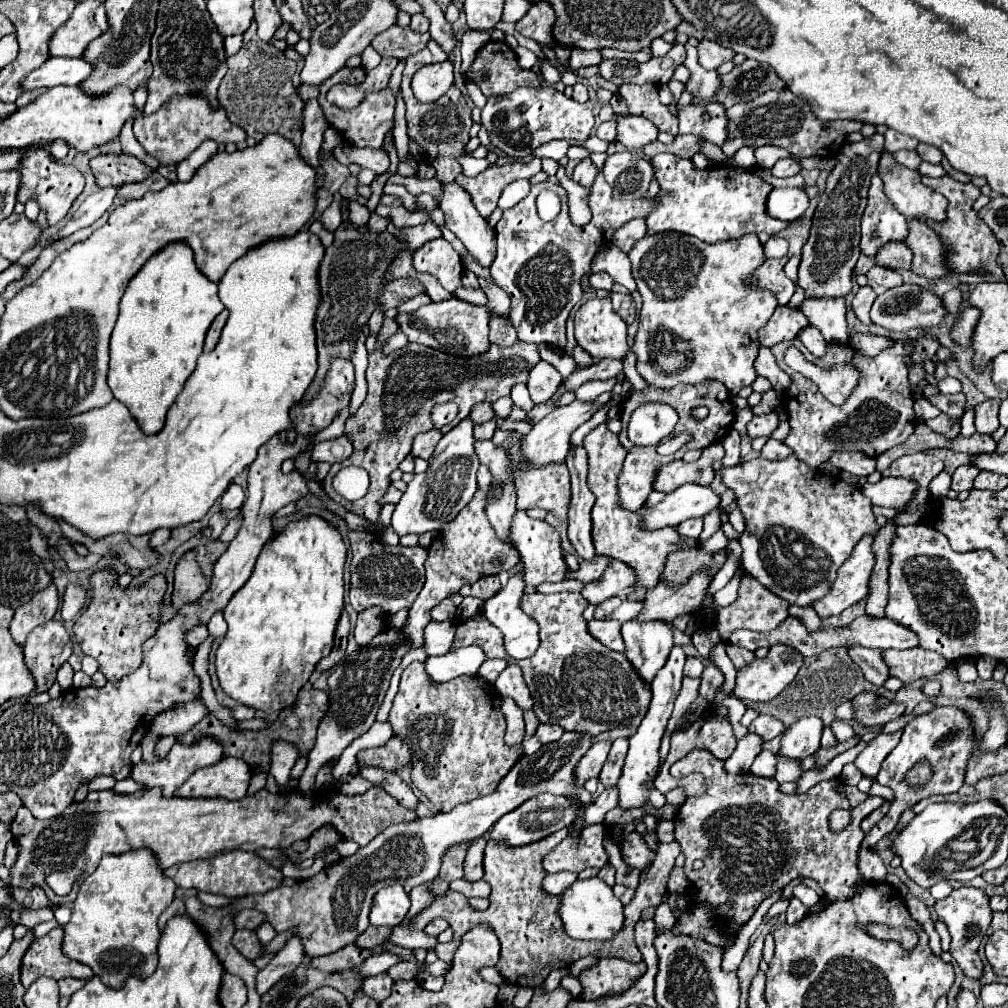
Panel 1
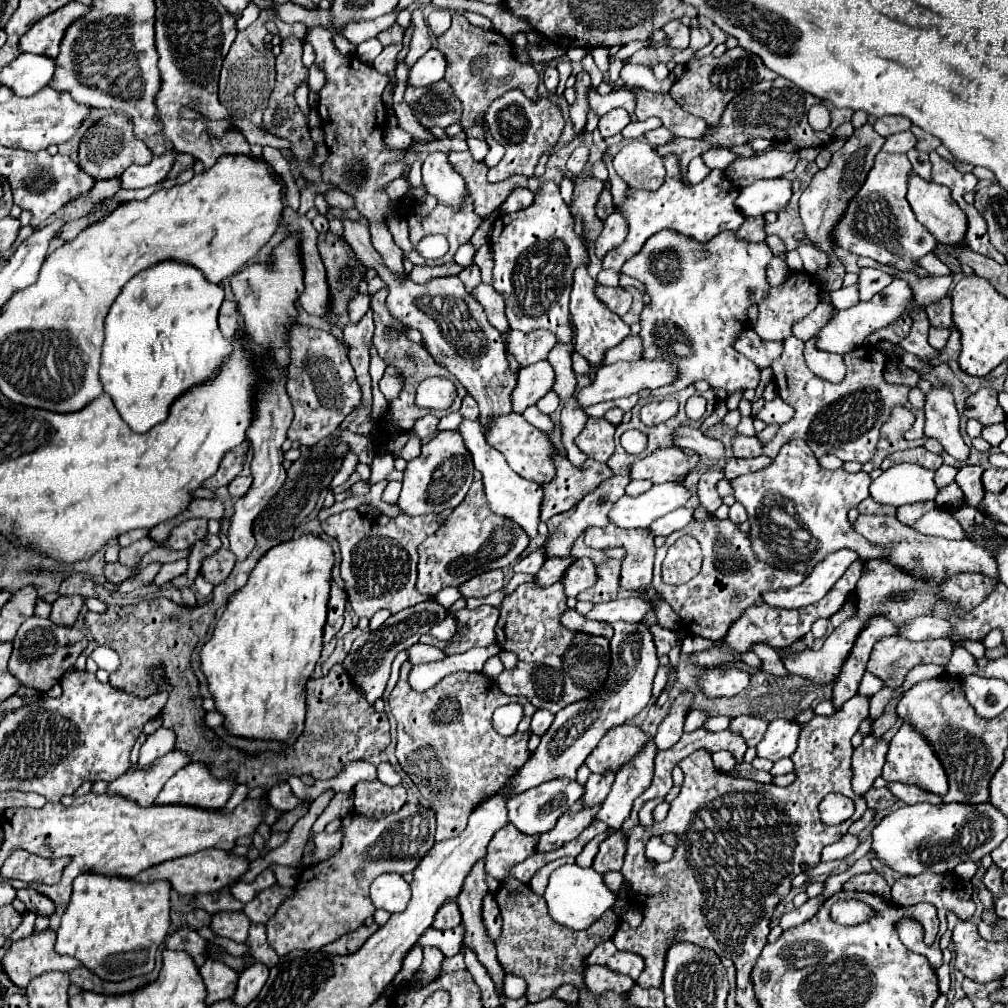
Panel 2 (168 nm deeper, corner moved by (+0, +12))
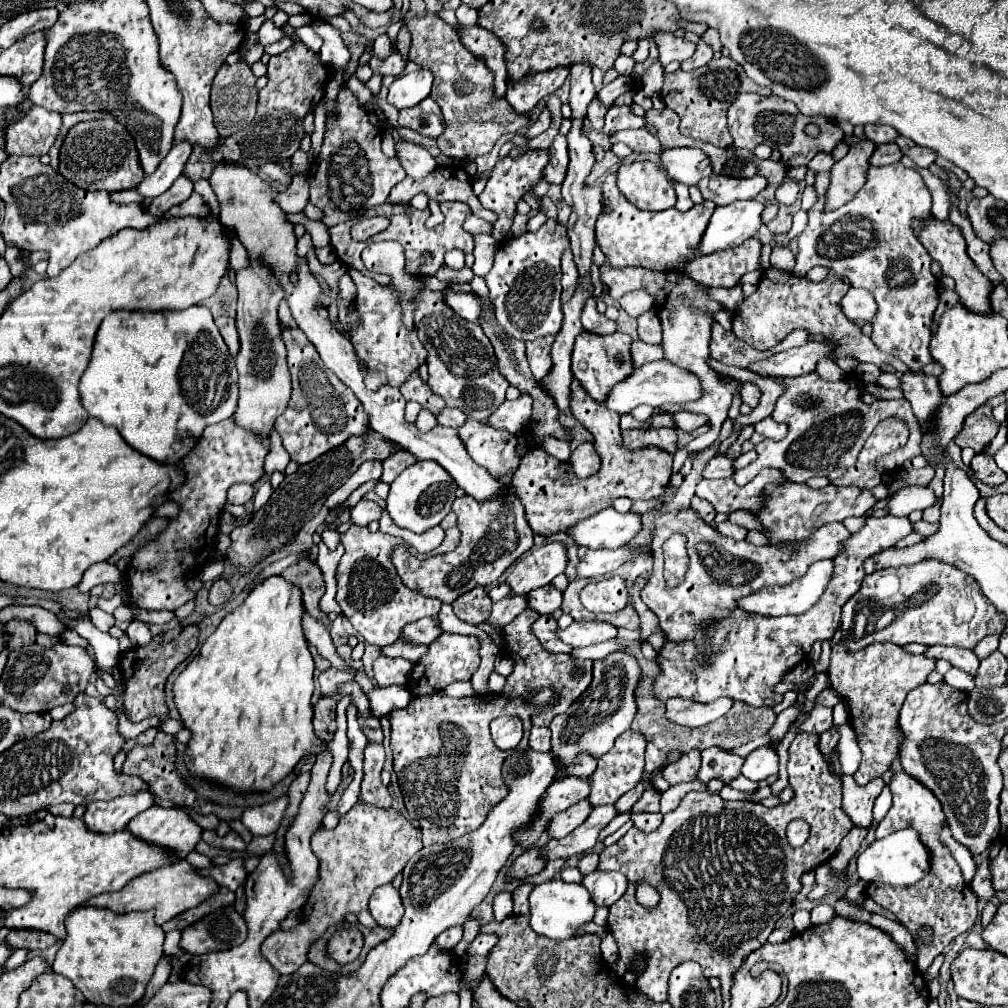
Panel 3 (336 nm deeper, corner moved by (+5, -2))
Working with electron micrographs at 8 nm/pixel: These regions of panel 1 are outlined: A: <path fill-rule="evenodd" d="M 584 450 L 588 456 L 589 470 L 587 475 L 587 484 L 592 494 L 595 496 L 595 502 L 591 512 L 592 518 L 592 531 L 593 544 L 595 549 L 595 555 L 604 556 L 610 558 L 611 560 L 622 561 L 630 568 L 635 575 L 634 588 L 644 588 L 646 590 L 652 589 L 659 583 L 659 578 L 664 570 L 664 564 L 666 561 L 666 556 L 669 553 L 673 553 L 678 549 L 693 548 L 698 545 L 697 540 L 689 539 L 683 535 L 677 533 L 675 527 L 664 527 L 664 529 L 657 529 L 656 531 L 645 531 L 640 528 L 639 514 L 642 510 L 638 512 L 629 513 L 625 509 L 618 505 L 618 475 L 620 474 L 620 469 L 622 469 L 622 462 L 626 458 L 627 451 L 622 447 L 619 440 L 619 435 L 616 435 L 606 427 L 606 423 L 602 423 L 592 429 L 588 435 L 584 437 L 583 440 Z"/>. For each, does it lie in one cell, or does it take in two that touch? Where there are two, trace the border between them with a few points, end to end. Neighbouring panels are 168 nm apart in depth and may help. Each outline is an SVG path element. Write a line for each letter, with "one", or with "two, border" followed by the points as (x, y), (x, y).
A: one

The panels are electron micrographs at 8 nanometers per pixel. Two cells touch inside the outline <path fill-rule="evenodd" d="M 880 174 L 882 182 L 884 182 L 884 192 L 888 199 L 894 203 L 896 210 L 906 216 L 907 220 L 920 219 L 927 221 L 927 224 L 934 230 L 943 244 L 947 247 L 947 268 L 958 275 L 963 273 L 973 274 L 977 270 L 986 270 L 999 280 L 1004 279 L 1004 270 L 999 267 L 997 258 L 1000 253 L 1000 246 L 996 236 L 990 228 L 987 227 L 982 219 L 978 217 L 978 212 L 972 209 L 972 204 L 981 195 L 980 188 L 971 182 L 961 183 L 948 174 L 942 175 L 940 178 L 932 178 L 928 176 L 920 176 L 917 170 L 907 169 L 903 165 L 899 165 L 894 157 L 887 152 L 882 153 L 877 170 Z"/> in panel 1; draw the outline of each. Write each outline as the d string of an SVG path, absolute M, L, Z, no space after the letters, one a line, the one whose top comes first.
M883 152L877 172L880 174L882 182L884 182L885 195L894 203L896 210L906 216L907 220L920 219L936 223L946 220L949 201L941 193L927 187L922 182L917 170L907 169L903 165L899 165L890 153Z
M944 174L940 178L921 176L921 179L927 187L941 193L949 201L945 221L939 223L927 221L927 224L938 233L943 244L947 247L947 268L956 274L958 273L958 275L963 273L973 274L977 270L986 270L987 273L991 273L999 280L1004 279L1004 270L999 267L997 262L1000 246L996 236L978 217L978 212L972 209L972 204L981 195L980 188L971 182L955 181L948 174Z

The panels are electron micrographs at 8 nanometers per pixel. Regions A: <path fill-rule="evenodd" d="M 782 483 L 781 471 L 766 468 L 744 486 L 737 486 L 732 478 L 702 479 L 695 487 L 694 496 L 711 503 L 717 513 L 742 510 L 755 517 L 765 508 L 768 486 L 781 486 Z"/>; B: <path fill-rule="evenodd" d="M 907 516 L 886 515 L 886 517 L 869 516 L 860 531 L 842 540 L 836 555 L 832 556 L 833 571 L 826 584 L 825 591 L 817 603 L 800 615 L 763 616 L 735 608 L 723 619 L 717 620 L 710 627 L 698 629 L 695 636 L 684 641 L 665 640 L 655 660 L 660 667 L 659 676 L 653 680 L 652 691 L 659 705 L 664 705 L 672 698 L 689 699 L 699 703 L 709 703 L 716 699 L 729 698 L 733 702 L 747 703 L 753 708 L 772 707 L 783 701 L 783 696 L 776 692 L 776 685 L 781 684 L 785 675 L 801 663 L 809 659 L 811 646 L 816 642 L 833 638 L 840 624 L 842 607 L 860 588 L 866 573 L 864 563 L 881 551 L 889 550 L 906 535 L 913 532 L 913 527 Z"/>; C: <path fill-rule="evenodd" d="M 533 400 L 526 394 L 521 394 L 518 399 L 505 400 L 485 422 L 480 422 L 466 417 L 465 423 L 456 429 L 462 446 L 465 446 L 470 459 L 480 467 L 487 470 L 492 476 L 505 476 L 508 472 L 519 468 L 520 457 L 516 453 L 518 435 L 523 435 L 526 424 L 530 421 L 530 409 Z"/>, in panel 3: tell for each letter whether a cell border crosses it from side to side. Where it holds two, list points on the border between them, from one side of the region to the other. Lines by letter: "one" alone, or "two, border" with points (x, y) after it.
A: one
B: one
C: two, border (483, 423), (497, 429), (506, 430), (517, 436)

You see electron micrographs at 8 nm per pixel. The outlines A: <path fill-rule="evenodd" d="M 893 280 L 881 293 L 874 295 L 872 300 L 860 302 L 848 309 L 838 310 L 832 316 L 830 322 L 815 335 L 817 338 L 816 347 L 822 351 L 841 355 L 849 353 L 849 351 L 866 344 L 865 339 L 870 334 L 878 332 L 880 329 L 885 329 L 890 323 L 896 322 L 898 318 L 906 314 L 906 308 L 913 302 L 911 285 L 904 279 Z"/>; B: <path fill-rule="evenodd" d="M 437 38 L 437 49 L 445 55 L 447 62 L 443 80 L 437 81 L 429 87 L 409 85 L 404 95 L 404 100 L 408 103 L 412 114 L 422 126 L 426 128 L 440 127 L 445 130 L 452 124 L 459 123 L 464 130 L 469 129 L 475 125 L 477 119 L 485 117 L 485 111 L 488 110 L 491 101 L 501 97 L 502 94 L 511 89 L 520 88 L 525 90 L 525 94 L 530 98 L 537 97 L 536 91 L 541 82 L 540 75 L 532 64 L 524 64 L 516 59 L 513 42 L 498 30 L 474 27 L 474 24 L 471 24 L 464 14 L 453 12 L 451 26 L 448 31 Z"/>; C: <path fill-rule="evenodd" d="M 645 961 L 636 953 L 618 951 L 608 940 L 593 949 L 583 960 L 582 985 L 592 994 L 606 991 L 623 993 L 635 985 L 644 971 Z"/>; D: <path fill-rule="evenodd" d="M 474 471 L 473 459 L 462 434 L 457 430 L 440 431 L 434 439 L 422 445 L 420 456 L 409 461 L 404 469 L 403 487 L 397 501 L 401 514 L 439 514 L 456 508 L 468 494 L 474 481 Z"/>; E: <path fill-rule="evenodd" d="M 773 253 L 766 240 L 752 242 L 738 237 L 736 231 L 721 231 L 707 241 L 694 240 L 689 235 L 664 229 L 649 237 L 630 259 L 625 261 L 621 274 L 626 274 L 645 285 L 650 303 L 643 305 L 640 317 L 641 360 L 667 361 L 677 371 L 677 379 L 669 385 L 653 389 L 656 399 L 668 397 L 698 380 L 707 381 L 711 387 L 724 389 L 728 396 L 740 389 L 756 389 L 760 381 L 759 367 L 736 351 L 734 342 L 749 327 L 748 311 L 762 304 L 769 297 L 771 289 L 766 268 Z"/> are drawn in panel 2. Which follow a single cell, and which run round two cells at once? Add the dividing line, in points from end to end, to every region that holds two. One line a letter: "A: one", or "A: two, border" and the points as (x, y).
A: one
B: two, border (443, 80), (451, 87), (461, 103), (462, 112), (459, 123)
C: two, border (583, 966), (599, 964), (618, 974), (626, 974), (635, 982)
D: one
E: one

